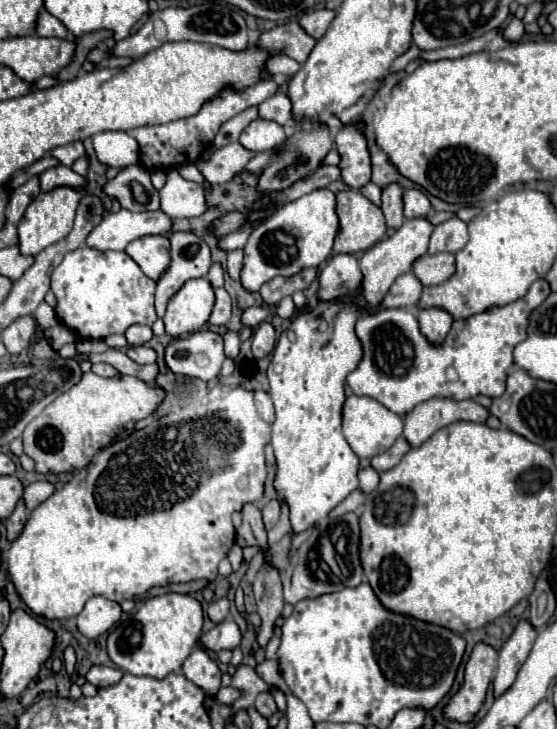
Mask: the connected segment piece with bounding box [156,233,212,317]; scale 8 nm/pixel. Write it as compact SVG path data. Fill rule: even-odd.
M174 233L172 243L172 263L158 281L156 287L156 313L164 317L168 299L178 293L178 289L194 277L204 277L210 269L210 249L194 233Z

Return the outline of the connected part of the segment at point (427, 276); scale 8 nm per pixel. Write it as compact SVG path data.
M436 253L422 255L414 261L412 273L420 279L422 285L438 285L454 275L454 255L452 253Z

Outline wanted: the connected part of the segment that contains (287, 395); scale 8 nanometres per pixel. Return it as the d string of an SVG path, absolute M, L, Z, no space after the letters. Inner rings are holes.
M316 303L316 313L310 309L308 313L298 313L292 319L290 331L294 333L294 339L290 341L288 333L284 331L278 339L278 345L274 349L272 363L280 363L284 369L282 373L274 371L274 365L268 369L268 381L270 381L270 397L276 407L276 421L272 423L272 447L276 457L276 477L274 477L274 489L282 501L286 501L290 509L290 527L292 535L304 533L318 521L322 521L338 503L342 503L352 491L358 489L358 457L350 449L348 441L342 435L342 403L346 399L344 395L344 383L346 375L354 371L362 359L362 345L354 333L356 319L360 317L360 309L354 303ZM322 311L328 311L332 317L328 319L328 327L320 327L320 315Z

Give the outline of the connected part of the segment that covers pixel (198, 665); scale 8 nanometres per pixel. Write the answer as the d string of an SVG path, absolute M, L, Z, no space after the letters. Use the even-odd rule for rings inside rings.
M194 649L190 653L190 657L184 661L182 673L192 683L202 687L210 697L216 695L216 691L220 689L220 675L222 675L220 667L218 667L216 659L212 659L208 655L206 649Z

